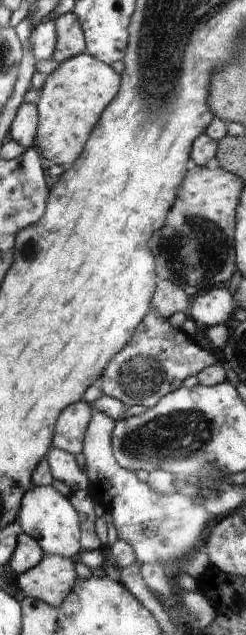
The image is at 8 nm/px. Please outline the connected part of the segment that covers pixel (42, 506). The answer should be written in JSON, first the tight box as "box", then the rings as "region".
{"box":[18,484,80,559],"region":[[[50,484],[29,489],[23,498],[24,509],[18,515],[23,533],[35,539],[45,554],[74,559],[80,551],[80,517],[66,496]]]}

